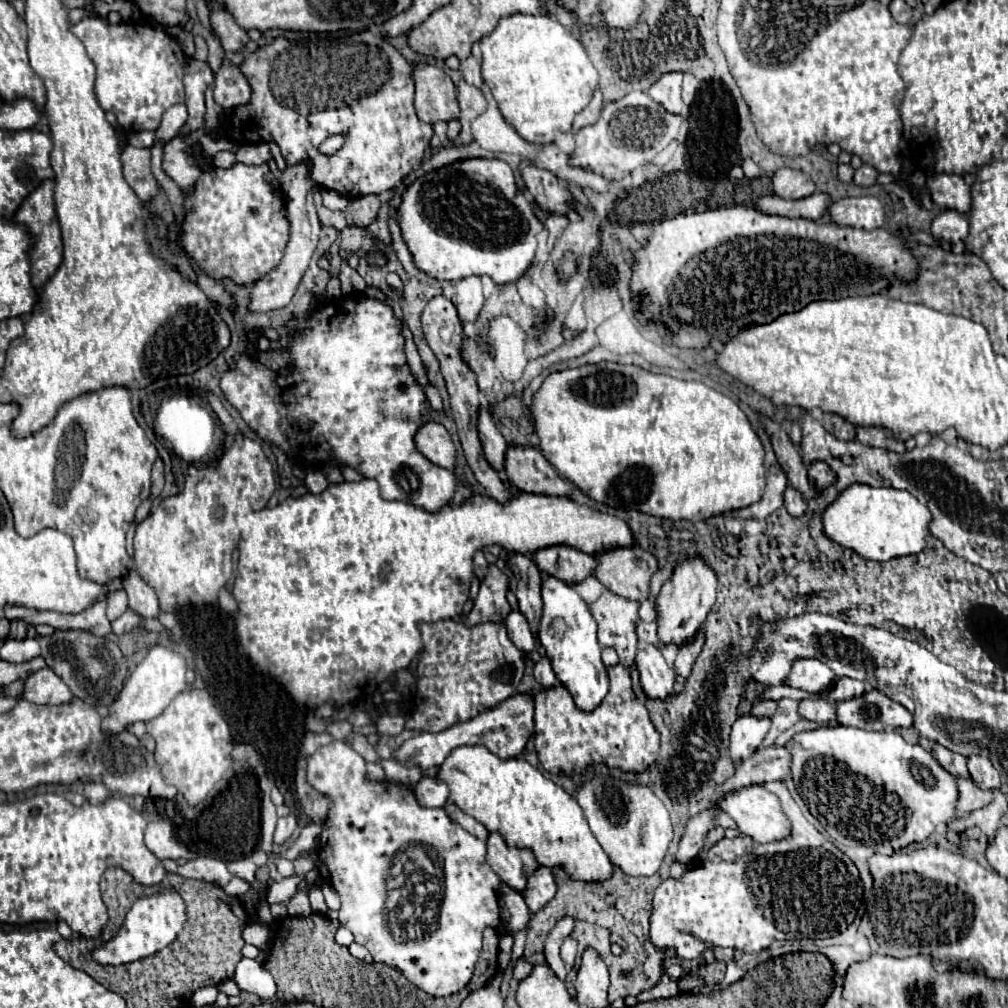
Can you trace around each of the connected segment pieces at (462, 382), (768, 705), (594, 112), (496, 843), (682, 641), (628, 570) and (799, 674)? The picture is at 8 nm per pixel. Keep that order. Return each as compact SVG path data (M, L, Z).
M443 295L433 297L427 303L427 307L425 307L423 315L421 315L421 325L423 325L423 333L425 333L425 339L427 339L429 347L433 349L435 357L441 363L441 373L443 373L445 383L447 383L447 391L449 391L449 399L451 399L451 411L453 411L455 423L459 427L459 439L461 439L461 445L463 445L467 465L471 467L477 483L483 487L481 491L487 497L497 499L497 503L507 503L513 497L511 491L505 487L499 473L493 471L489 467L489 463L485 461L485 457L483 457L483 447L481 447L479 431L477 431L477 417L479 417L479 407L481 407L479 387L477 387L475 373L461 361L461 355L459 355L459 349L461 349L461 319L457 315L455 305Z
M761 701L757 705L753 705L751 715L753 717L773 717L777 711L777 701Z
M595 91L597 95L591 99L591 103L575 117L575 121L573 121L573 133L577 133L579 129L583 129L583 127L587 127L587 125L591 125L591 123L595 123L597 121L597 115L601 113L601 91Z
M499 833L489 835L487 847L489 847L487 863L491 865L491 869L501 877L501 881L505 885L509 885L511 889L515 889L519 893L525 893L529 877L539 867L533 853L529 849L507 847Z
M695 557L677 565L673 575L661 587L661 593L655 599L659 641L665 645L675 645L675 647L691 645L697 639L699 627L707 619L707 613L715 603L715 591L717 591L717 577L703 563L703 559Z
M615 547L613 551L601 551L595 555L597 569L595 579L603 583L611 593L645 601L649 595L649 579L657 571L657 559L641 547Z
M799 659L797 663L793 663L791 673L787 677L787 685L817 695L829 693L835 683L837 675L817 659Z

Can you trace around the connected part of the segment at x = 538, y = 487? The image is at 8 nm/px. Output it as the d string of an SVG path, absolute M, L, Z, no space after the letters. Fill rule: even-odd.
M509 447L505 455L505 473L519 491L533 495L569 495L571 483L533 447Z

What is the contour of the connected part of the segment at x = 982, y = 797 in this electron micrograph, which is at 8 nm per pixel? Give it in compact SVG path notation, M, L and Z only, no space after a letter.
M959 777L957 783L959 783L959 791L961 791L961 799L959 799L956 807L956 816L958 818L965 818L971 811L983 809L993 801L993 793L975 787L971 779Z

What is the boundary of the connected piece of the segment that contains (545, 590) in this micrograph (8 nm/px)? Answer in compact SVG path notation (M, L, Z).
M549 577L541 585L541 597L543 597L543 617L539 625L541 645L551 661L557 681L571 693L575 705L581 711L589 713L597 709L605 699L605 695L609 693L607 667L601 661L601 647L597 643L597 623L591 617L587 603L579 597L579 593L571 585L555 577Z

